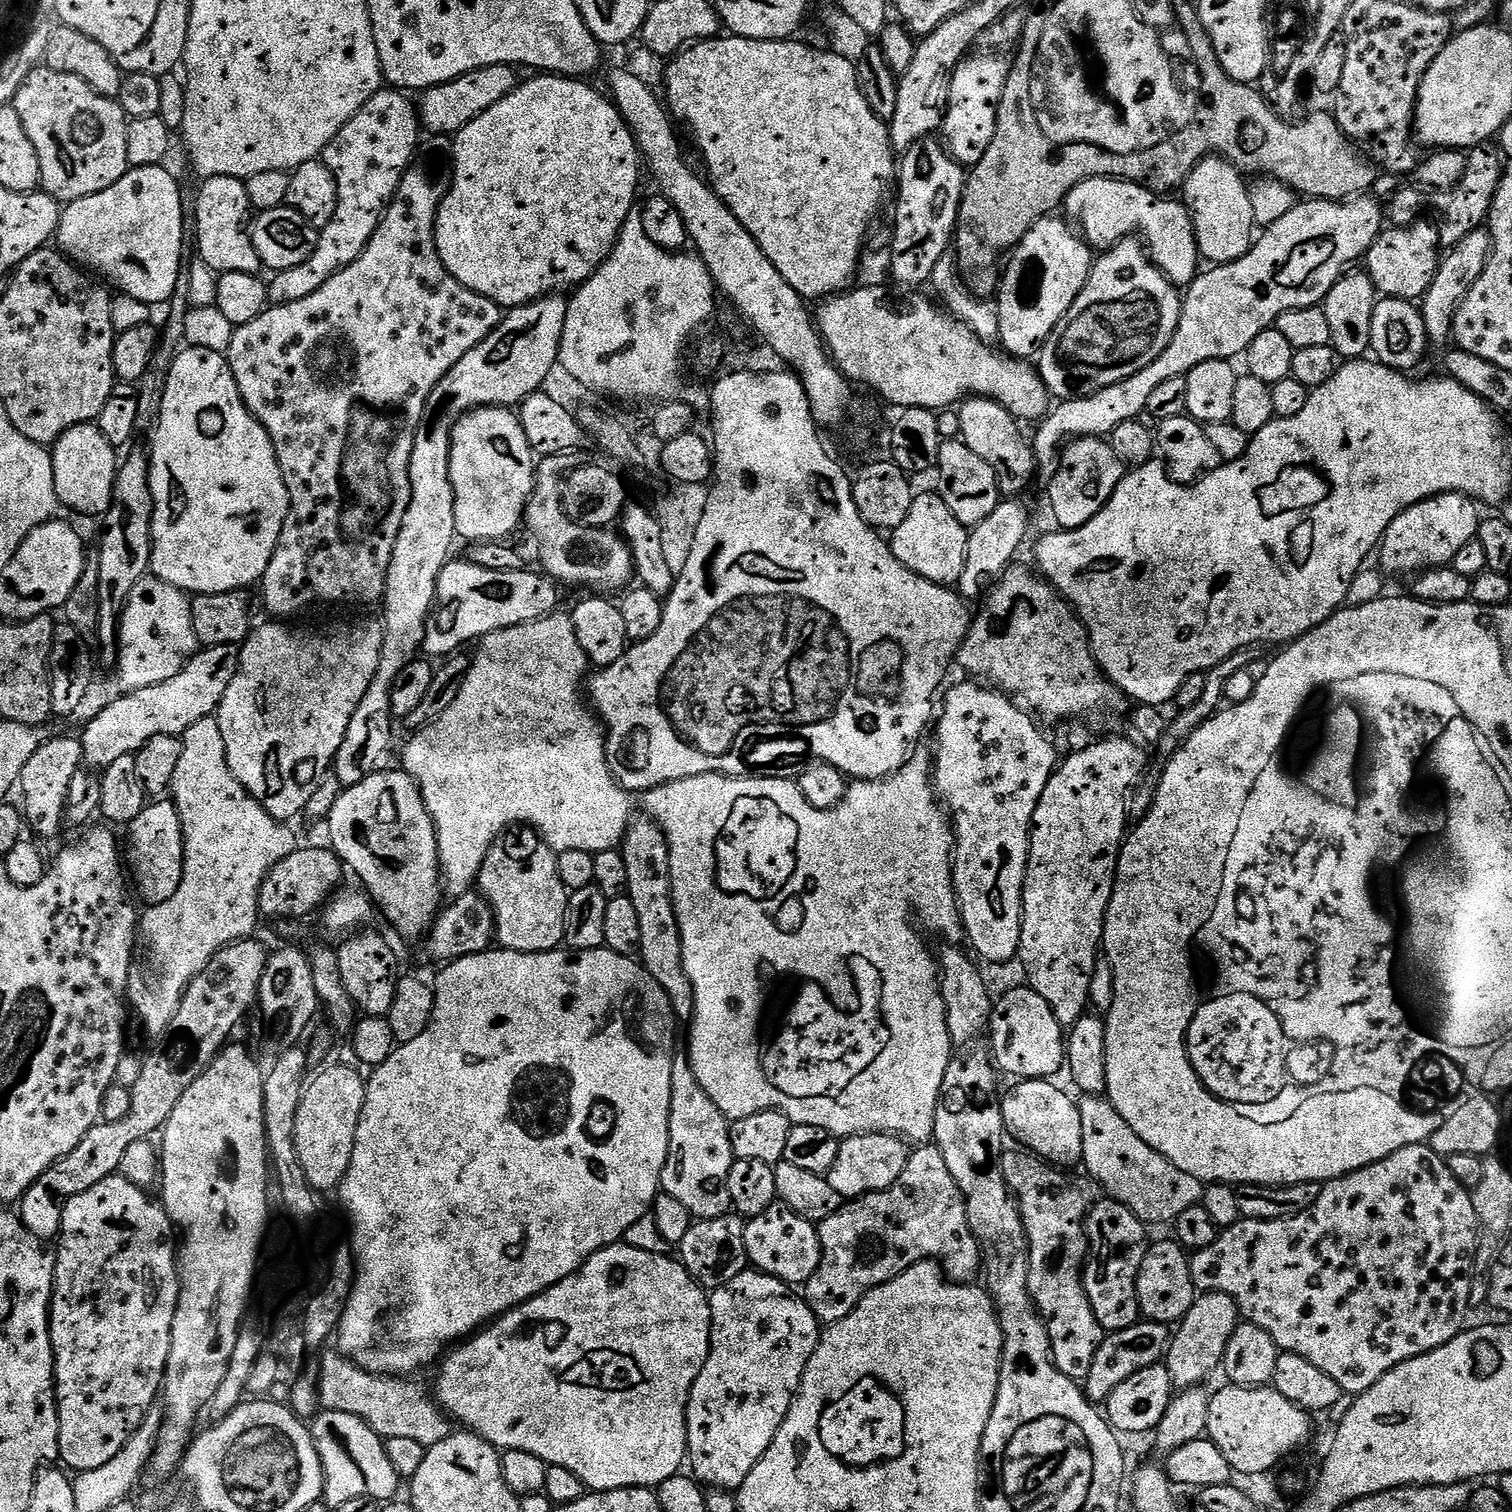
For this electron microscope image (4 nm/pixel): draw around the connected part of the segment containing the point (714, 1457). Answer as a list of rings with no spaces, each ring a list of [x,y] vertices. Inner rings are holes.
[[[745,1270],[742,1274],[738,1274],[738,1278],[726,1282],[726,1286],[717,1288],[711,1293],[712,1349],[706,1358],[706,1366],[702,1366],[702,1374],[698,1374],[698,1378],[688,1395],[688,1455],[686,1457],[690,1468],[692,1464],[692,1469],[690,1469],[691,1475],[701,1485],[707,1486],[709,1489],[740,1489],[742,1482],[746,1482],[750,1470],[754,1470],[754,1466],[758,1466],[758,1462],[766,1454],[770,1442],[774,1442],[774,1434],[778,1434],[778,1430],[782,1426],[782,1422],[786,1418],[793,1400],[796,1399],[797,1392],[800,1391],[800,1383],[804,1377],[804,1371],[820,1341],[822,1325],[817,1320],[816,1315],[810,1310],[807,1300],[801,1298],[797,1293],[796,1297],[792,1292],[795,1291],[778,1278],[768,1276],[764,1272]]]

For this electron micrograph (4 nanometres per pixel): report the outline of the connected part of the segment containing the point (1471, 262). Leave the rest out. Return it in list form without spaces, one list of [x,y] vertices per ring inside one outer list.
[[[1481,226],[1470,230],[1470,234],[1462,238],[1462,242],[1443,253],[1438,270],[1434,274],[1434,282],[1428,287],[1428,293],[1422,297],[1422,303],[1419,305],[1425,320],[1426,334],[1433,345],[1449,343],[1452,340],[1452,320],[1456,316],[1458,306],[1482,274],[1491,252],[1492,236],[1487,227]]]

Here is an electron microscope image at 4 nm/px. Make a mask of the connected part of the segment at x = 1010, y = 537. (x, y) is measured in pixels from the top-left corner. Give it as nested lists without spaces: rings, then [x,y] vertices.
[[[1004,498],[982,522],[971,525],[966,546],[966,566],[962,566],[962,576],[956,585],[957,592],[967,601],[979,599],[987,584],[1004,575],[1007,568],[1013,567],[1016,551],[1028,536],[1028,508],[1020,498]]]

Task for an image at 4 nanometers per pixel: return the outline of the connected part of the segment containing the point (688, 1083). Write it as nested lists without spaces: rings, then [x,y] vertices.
[[[680,1054],[673,1059],[670,1086],[670,1138],[666,1166],[660,1179],[663,1195],[682,1202],[696,1220],[729,1215],[732,1199],[728,1179],[734,1159],[730,1146],[730,1121],[724,1109],[714,1106],[706,1090],[698,1086],[698,1078],[694,1078],[687,1055]]]

